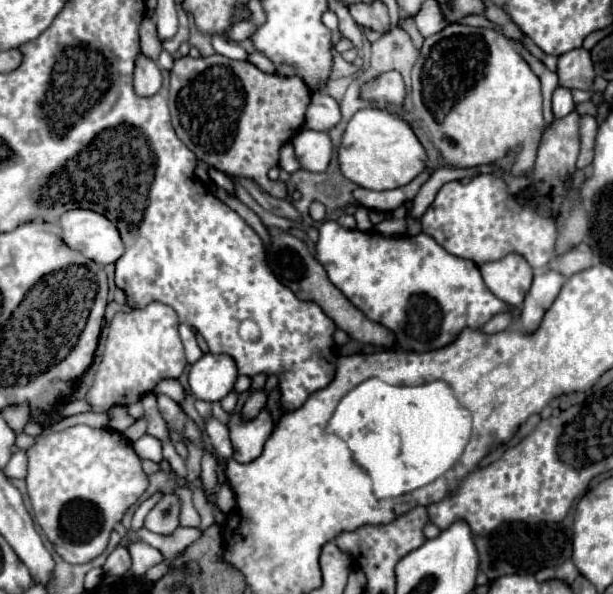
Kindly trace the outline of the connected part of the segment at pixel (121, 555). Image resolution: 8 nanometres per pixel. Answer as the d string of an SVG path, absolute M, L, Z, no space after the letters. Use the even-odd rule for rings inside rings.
M117 546L117 548L109 554L103 570L105 570L105 574L123 576L123 574L129 570L129 566L131 566L131 556L129 556L127 548L125 548L125 546Z

